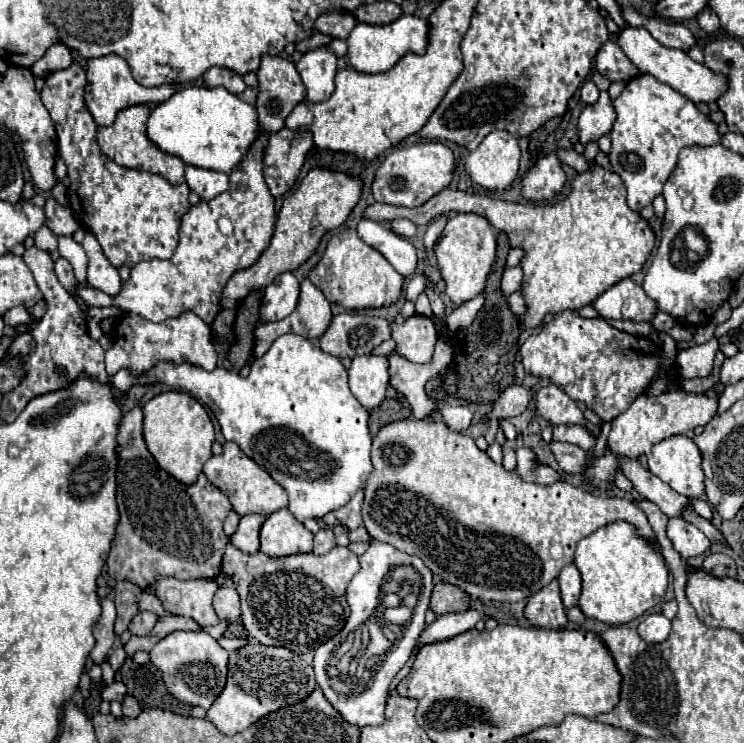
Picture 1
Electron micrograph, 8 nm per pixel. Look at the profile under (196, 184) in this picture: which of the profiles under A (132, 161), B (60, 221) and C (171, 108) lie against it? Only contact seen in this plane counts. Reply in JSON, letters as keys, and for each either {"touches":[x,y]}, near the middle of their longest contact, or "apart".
{"A":{"touches":[184,172]},"B":"apart","C":{"touches":[207,168]}}

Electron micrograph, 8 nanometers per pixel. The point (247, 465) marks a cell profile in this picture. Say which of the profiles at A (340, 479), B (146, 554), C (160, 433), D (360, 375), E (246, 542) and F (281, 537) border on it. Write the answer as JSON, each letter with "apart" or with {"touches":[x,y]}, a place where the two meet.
{"A":{"touches":[262,468]},"B":{"touches":[219,489]},"C":{"touches":[205,462]},"D":"apart","E":{"touches":[254,513]},"F":{"touches":[275,511]}}

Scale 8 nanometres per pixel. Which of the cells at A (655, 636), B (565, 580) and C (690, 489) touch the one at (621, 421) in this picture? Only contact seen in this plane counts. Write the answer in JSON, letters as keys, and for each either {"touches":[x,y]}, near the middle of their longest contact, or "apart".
{"A":"apart","B":"apart","C":{"touches":[666,438]}}

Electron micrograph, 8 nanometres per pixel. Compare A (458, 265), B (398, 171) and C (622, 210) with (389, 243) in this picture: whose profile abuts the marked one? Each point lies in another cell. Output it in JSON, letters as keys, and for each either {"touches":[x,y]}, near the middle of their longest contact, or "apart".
{"A":"apart","B":"apart","C":{"touches":[371,219]}}

